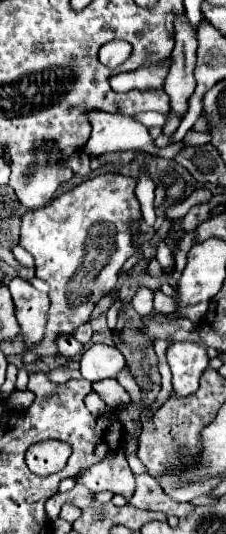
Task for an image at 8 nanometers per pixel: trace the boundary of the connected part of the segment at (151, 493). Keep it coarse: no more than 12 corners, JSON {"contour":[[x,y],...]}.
{"contour":[[136,475],[128,505],[184,517],[194,509],[162,491],[158,479]]}

